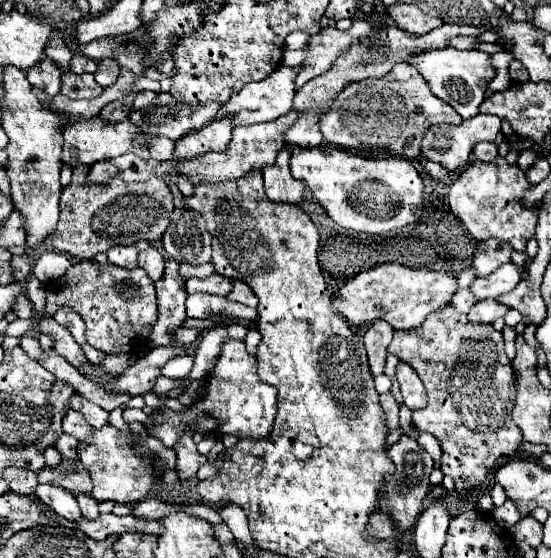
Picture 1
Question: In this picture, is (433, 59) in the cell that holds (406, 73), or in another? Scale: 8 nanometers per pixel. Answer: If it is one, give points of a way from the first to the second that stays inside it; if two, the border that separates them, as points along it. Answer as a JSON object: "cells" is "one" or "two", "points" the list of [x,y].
{"cells":"two","points":[[409,63],[412,63],[418,72],[423,73],[432,92],[440,100],[451,104],[452,108],[456,109],[456,112],[460,114],[463,120]]}

